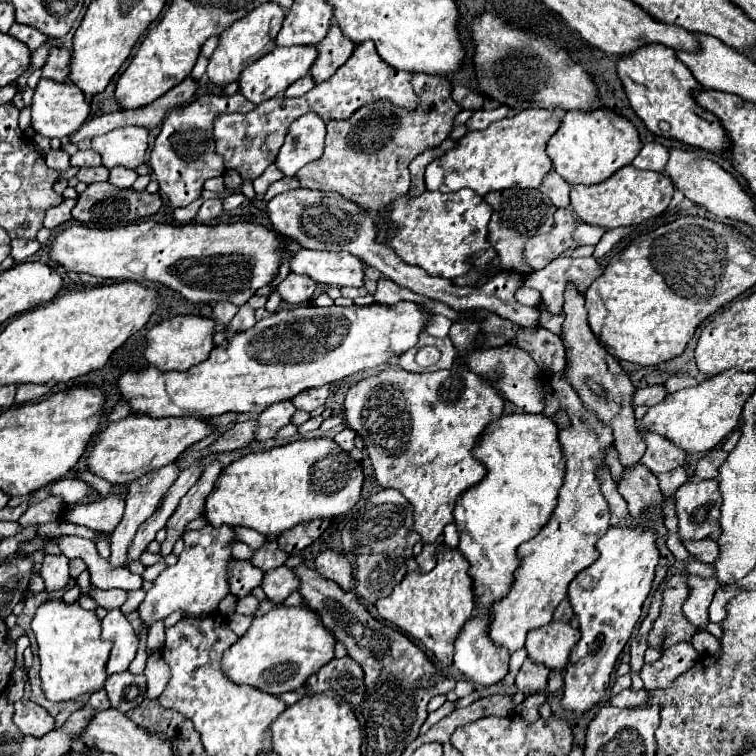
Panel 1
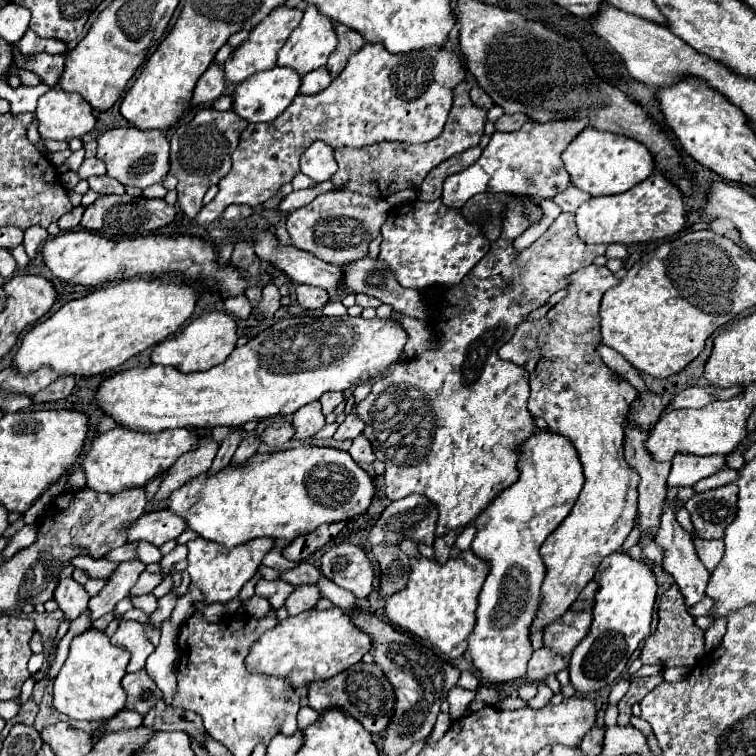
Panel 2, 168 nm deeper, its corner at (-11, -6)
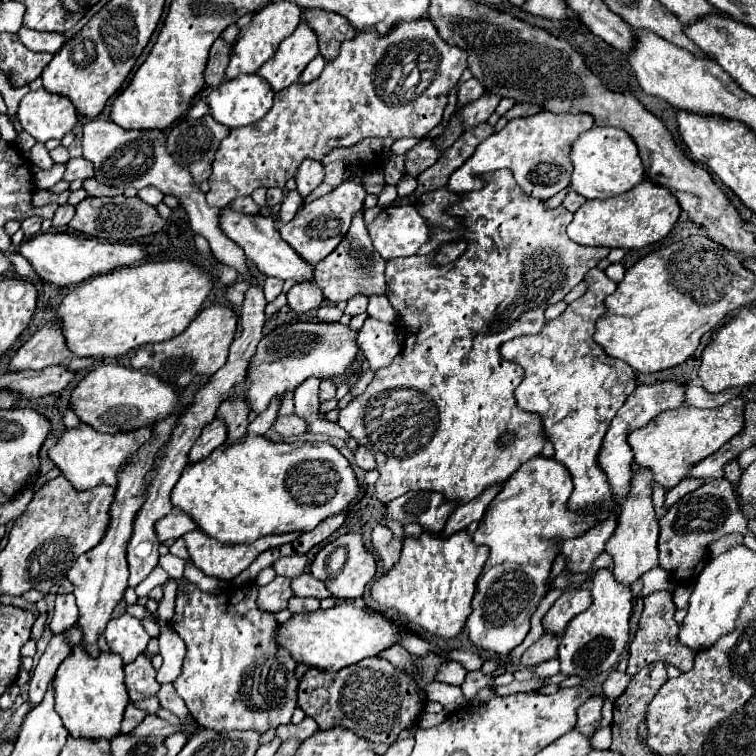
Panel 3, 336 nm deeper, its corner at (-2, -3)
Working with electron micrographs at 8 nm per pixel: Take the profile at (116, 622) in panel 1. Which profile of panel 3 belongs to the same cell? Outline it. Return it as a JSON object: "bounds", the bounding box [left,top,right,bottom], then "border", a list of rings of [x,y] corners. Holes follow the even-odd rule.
{"bounds":[104,613,151,663],"border":[[[127,613],[121,615],[119,619],[109,621],[104,636],[107,637],[109,649],[123,657],[123,663],[135,661],[135,657],[143,653],[143,649],[151,639],[143,629],[141,621]]]}

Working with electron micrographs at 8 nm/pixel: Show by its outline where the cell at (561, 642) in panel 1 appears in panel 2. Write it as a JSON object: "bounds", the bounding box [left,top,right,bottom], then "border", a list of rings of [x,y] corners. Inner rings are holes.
{"bounds":[544,610,592,656],"border":[[[568,610],[556,622],[544,628],[544,646],[556,654],[568,656],[572,648],[588,634],[592,622],[592,610]]]}

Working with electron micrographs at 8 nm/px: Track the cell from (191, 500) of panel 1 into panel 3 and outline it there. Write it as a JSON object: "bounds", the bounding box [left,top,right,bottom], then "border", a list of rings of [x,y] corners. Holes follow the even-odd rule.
{"bounds":[247,399,281,435],"border":[[[273,399],[273,401],[269,403],[267,411],[259,413],[257,419],[249,423],[247,433],[251,433],[251,435],[263,435],[263,433],[273,425],[273,421],[275,421],[275,417],[277,417],[277,409],[279,409],[279,405],[281,405],[281,399]]]}

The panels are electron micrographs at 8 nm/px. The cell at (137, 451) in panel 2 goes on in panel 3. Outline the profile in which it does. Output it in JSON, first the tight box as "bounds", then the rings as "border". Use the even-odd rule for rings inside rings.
{"bounds":[49,423,153,491],"border":[[[79,423],[73,429],[67,429],[57,445],[49,449],[49,457],[53,463],[61,469],[61,473],[71,481],[71,485],[79,491],[93,489],[97,485],[111,485],[117,487],[117,475],[123,469],[123,465],[129,463],[129,459],[149,441],[153,439],[153,429],[151,427],[141,427],[137,431],[127,431],[127,433],[99,433],[91,429],[87,423]]]}

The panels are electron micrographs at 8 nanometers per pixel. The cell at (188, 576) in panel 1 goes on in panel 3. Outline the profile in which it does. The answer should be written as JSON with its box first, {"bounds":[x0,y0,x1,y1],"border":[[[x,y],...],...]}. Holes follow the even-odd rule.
{"bounds":[183,529,299,581],"border":[[[197,529],[195,531],[189,531],[183,535],[185,539],[185,545],[187,545],[187,551],[189,551],[189,559],[193,561],[193,565],[197,569],[201,569],[205,575],[209,577],[217,577],[217,579],[223,579],[223,581],[231,581],[235,579],[243,569],[247,569],[255,557],[271,547],[279,547],[279,545],[285,545],[285,543],[291,543],[299,537],[299,533],[287,533],[287,535],[275,535],[275,537],[263,537],[259,541],[255,541],[255,545],[223,545],[211,537],[207,537],[205,533],[199,533]]]}

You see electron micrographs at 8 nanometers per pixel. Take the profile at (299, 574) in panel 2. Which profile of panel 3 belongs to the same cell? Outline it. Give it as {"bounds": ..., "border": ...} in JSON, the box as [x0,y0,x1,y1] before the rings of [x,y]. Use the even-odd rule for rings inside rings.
{"bounds":[291,573,331,599],"border":[[[303,573],[299,577],[291,579],[291,589],[295,595],[299,597],[317,597],[317,599],[325,599],[331,597],[329,589],[323,585],[323,581],[311,577],[311,573]]]}

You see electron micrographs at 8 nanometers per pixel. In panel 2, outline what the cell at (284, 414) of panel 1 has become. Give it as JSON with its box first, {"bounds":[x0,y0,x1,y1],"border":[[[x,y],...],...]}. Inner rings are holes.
{"bounds":[292,402,324,440],"border":[[[312,402],[306,404],[304,408],[300,408],[300,412],[294,412],[294,422],[292,426],[296,428],[296,440],[306,440],[312,438],[320,428],[324,428],[324,414],[322,414],[322,406],[320,402]]]}

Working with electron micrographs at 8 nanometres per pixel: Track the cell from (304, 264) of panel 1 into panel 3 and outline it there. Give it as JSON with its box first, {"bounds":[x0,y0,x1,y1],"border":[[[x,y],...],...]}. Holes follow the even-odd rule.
{"bounds":[221,209,313,281],"border":[[[221,209],[221,229],[231,237],[237,245],[243,247],[247,259],[251,259],[261,273],[267,277],[277,277],[277,279],[293,279],[293,281],[309,281],[313,277],[313,265],[307,265],[281,237],[279,231],[275,229],[275,223],[271,217],[263,215],[245,215],[245,213],[235,213],[231,209]]]}

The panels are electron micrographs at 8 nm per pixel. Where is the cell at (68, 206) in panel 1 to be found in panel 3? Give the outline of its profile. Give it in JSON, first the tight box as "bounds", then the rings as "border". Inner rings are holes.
{"bounds":[53,203,75,229],"border":[[[69,203],[61,205],[61,207],[57,209],[55,217],[53,217],[53,227],[55,227],[55,229],[65,227],[65,225],[73,219],[73,215],[75,215],[75,207],[73,207],[73,205],[69,205]]]}

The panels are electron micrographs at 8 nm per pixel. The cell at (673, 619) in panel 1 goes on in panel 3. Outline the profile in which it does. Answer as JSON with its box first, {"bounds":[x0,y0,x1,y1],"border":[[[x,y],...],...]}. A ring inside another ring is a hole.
{"bounds":[627,591,695,675],"border":[[[655,591],[645,597],[645,609],[639,619],[639,629],[635,639],[631,641],[629,647],[629,663],[627,663],[627,673],[635,675],[639,669],[653,661],[663,661],[675,665],[679,671],[689,671],[693,667],[693,657],[695,651],[687,649],[687,645],[679,645],[679,625],[673,619],[675,615],[675,603],[673,595],[669,591]]]}

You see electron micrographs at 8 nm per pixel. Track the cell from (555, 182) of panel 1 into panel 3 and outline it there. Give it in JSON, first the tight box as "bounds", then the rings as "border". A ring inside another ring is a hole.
{"bounds":[563,191,585,211],"border":[[[569,191],[567,197],[563,199],[563,207],[569,209],[569,211],[577,211],[583,203],[585,203],[585,197],[579,195],[579,193],[575,193],[575,191]]]}

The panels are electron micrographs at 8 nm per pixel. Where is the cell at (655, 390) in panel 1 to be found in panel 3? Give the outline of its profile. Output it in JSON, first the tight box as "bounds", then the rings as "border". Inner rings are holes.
{"bounds":[685,385,741,409],"border":[[[685,385],[685,403],[687,405],[693,405],[693,407],[707,407],[707,409],[713,409],[713,407],[721,407],[723,403],[731,401],[733,397],[739,397],[741,389],[727,389],[723,393],[707,393],[701,385]]]}

